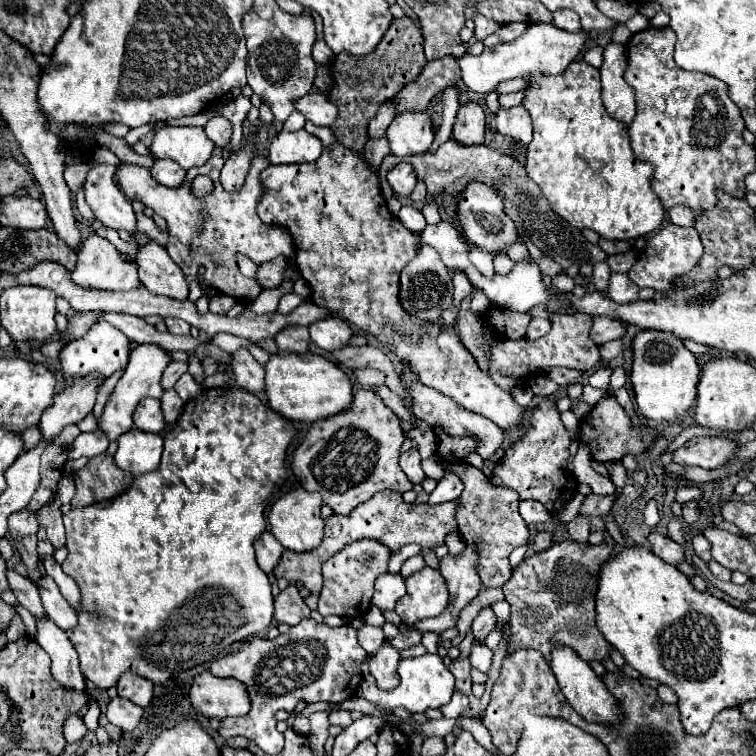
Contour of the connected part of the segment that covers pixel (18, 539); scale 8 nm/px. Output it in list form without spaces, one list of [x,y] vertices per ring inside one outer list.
[[[19,510],[9,516],[9,534],[21,554],[23,564],[27,566],[27,576],[33,582],[39,582],[43,576],[39,572],[39,558],[37,558],[37,530],[39,526],[35,514]]]

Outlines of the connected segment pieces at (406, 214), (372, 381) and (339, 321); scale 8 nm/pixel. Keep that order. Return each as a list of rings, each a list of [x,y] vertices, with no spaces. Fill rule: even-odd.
[[[402,206],[397,218],[407,229],[416,233],[421,233],[427,225],[421,211],[413,206]]]
[[[357,369],[354,370],[357,382],[363,386],[375,387],[386,385],[386,376],[379,370],[375,369]]]
[[[331,316],[327,320],[311,324],[309,332],[311,332],[311,342],[315,342],[325,352],[335,352],[345,348],[353,338],[351,324],[339,316]]]

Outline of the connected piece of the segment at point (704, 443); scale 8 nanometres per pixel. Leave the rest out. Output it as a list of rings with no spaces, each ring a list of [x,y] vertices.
[[[699,436],[699,438],[691,438],[681,448],[677,448],[673,454],[673,462],[693,464],[701,468],[721,468],[737,454],[737,448],[739,444],[727,438]]]

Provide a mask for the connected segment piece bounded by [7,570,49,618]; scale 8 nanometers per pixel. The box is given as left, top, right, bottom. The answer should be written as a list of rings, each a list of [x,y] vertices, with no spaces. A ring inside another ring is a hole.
[[[9,570],[7,578],[9,578],[9,586],[11,586],[13,594],[17,596],[19,604],[23,608],[27,608],[35,618],[49,618],[45,608],[43,608],[43,604],[41,604],[39,590],[37,590],[37,586],[29,578],[17,574],[15,570]]]

